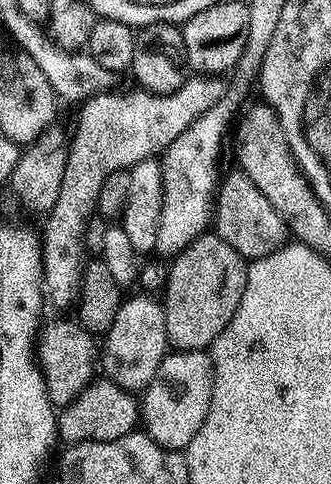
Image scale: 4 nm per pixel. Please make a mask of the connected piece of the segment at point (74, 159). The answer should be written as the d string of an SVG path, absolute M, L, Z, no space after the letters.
M195 74L188 77L181 88L177 88L171 94L155 94L151 90L134 88L135 90L121 90L114 88L100 94L91 96L78 107L79 119L73 123L70 146L68 148L68 160L65 165L65 176L62 177L61 190L58 193L57 202L42 219L41 249L43 251L43 292L48 303L51 302L59 310L67 310L76 305L81 292L81 280L83 279L83 267L89 261L87 255L87 225L91 217L96 217L101 187L105 180L113 176L113 172L125 170L135 165L136 162L146 158L155 158L162 155L163 151L189 128L213 104L217 104L225 93L224 79L219 76Z

